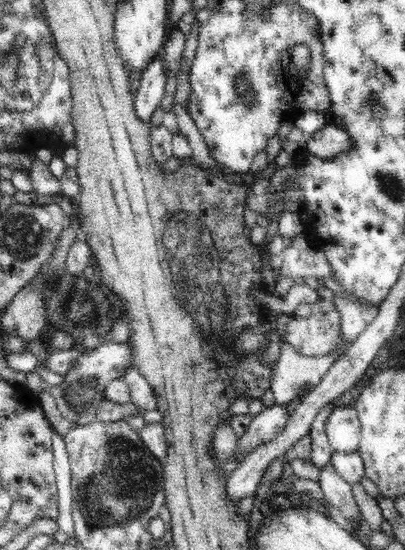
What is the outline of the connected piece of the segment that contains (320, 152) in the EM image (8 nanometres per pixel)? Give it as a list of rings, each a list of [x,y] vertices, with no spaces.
[[[333,123],[309,135],[306,147],[311,157],[326,161],[347,151],[351,146],[349,134],[339,123]]]

